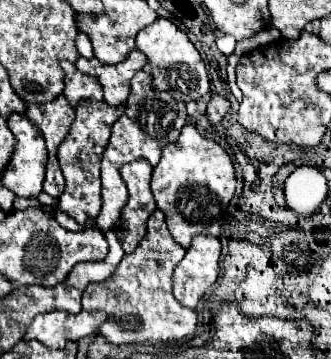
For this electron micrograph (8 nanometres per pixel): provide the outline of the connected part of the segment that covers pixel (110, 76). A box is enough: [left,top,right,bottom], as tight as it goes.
[81,50,147,106]

